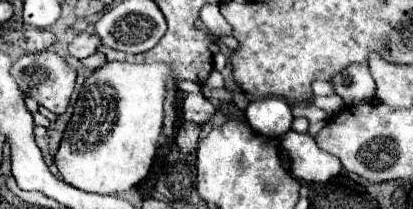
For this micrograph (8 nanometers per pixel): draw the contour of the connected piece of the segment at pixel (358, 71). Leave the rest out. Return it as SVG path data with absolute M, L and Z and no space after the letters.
M351 64L349 68L331 76L329 82L347 106L365 104L375 96L375 80L367 64Z

